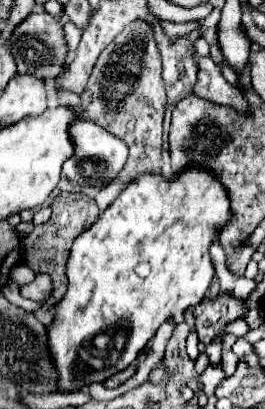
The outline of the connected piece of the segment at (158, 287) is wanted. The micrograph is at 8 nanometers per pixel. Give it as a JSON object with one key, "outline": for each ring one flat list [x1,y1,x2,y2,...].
{"outline":[[194,167,194,169,182,171,180,175,176,175,172,179,166,179,162,175,140,175,114,199,114,203,100,215,100,219,88,231,84,231,80,237,76,237,76,241,70,247,70,257,66,263,66,277,68,277,66,295,56,303,52,323,46,325,50,359,58,371,58,391,70,393,70,391,80,391,82,387,86,387,90,383,104,383,108,377,112,377,118,371,124,371,130,363,136,361,138,353,148,345,148,341,156,335,156,331,162,323,172,319,174,325,178,325,184,321,184,311,198,305,210,287,210,281,214,277,214,267,212,267,208,249,210,249,212,239,218,235,220,227,224,223,228,223,228,219,230,219,228,195,224,195,224,189,220,187,220,183,216,183,216,179,212,179,212,175,208,175,206,171,196,171,196,167]]}

